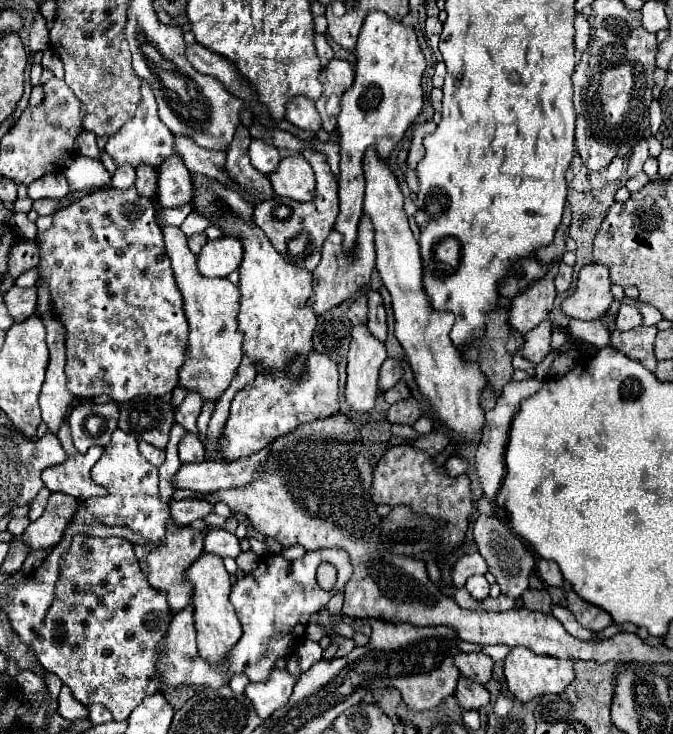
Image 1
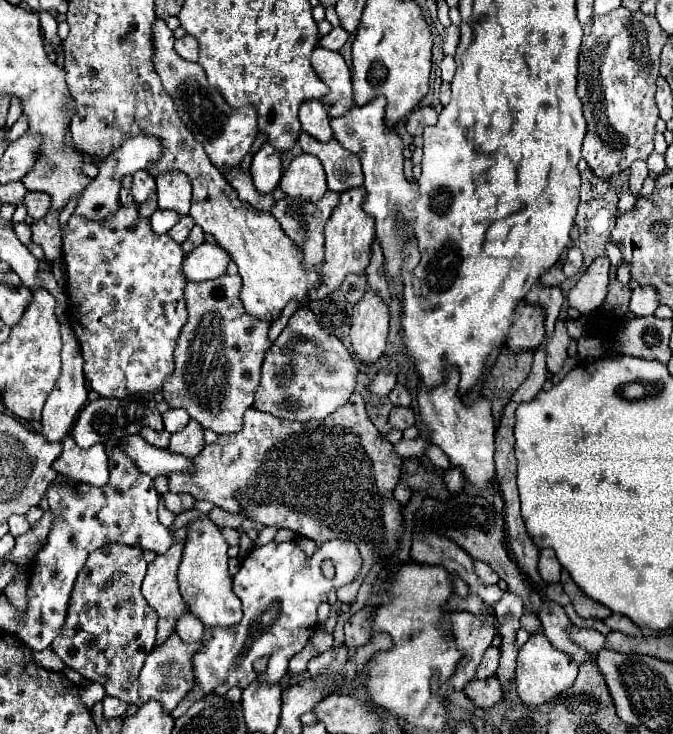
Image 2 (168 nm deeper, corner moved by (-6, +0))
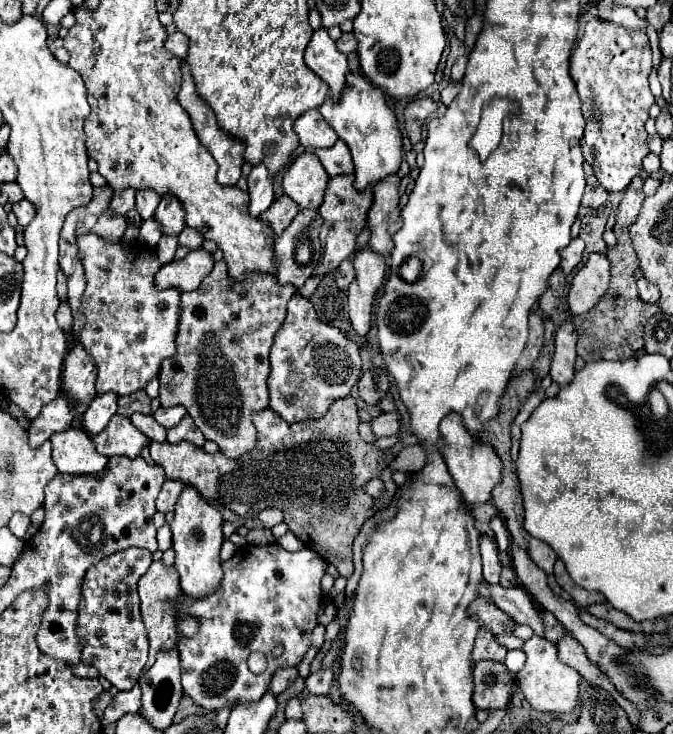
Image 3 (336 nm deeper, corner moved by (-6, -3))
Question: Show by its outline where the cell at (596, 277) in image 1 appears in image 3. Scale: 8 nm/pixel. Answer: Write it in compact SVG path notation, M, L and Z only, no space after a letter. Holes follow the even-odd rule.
M590 253L586 265L574 275L570 293L568 293L568 307L574 315L582 315L590 311L606 293L610 281L610 261L606 255Z

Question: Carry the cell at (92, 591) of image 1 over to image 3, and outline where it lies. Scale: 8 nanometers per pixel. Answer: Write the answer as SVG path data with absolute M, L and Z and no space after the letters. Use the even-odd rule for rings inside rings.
M130 547L112 553L94 563L82 583L82 599L78 607L78 639L82 643L82 663L100 671L118 691L130 691L142 675L148 661L148 631L140 615L140 599L136 593L138 579L148 571L152 553Z

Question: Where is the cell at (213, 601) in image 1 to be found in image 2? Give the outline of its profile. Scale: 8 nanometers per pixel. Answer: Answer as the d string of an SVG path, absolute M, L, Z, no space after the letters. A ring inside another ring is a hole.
M208 518L192 520L186 526L186 542L182 552L182 562L178 568L178 584L182 600L186 602L188 610L194 612L206 628L214 626L234 626L242 618L242 604L232 592L232 576L228 572L228 542L222 536L222 530Z

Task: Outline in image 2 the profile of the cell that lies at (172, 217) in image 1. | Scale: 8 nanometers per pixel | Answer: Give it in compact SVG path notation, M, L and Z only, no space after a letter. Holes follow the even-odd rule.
M156 210L150 216L150 228L156 234L166 234L178 220L180 220L180 216L178 214L172 214L170 210Z

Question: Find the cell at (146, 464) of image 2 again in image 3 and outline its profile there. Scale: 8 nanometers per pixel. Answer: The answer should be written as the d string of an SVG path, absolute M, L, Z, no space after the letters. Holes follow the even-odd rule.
M120 415L112 417L112 421L108 423L108 429L92 437L92 441L96 445L96 451L106 457L124 455L124 457L136 459L142 455L142 449L150 447L148 437L144 437L144 433L140 433L126 417L120 417Z

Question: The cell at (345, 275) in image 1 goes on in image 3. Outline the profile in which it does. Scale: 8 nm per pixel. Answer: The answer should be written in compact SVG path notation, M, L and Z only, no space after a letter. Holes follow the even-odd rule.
M334 177L328 181L324 203L318 209L324 219L324 225L320 229L322 257L316 265L316 271L314 271L316 275L324 277L328 273L336 273L336 269L340 267L344 259L350 259L356 255L356 239L366 227L366 217L370 207L372 207L372 189L368 189L368 193L356 193L354 177Z

